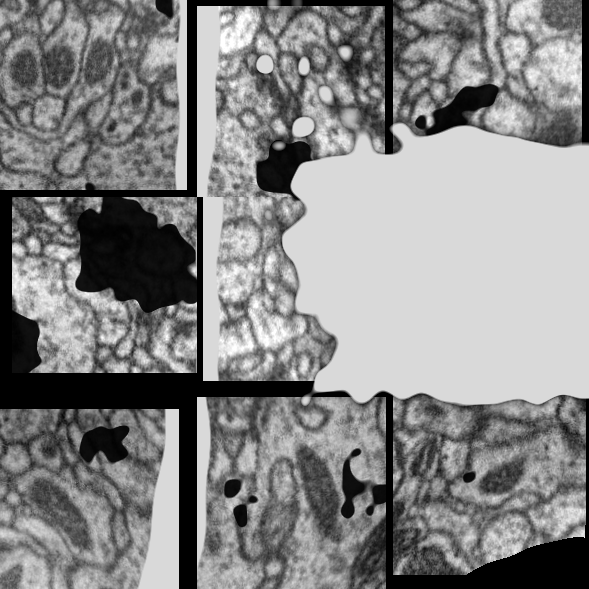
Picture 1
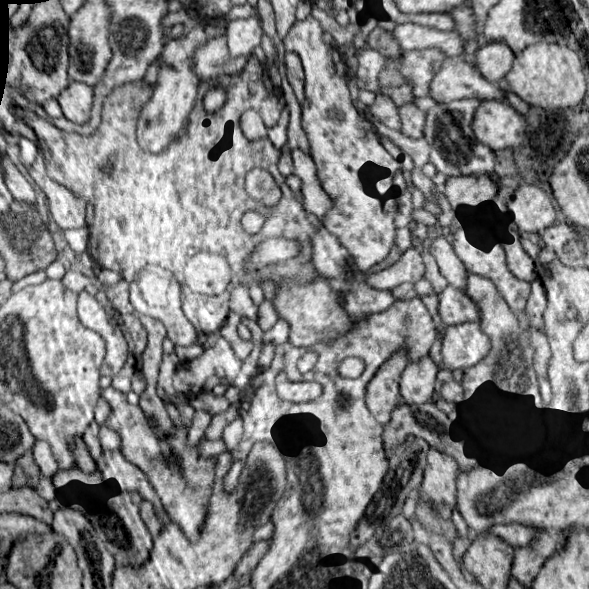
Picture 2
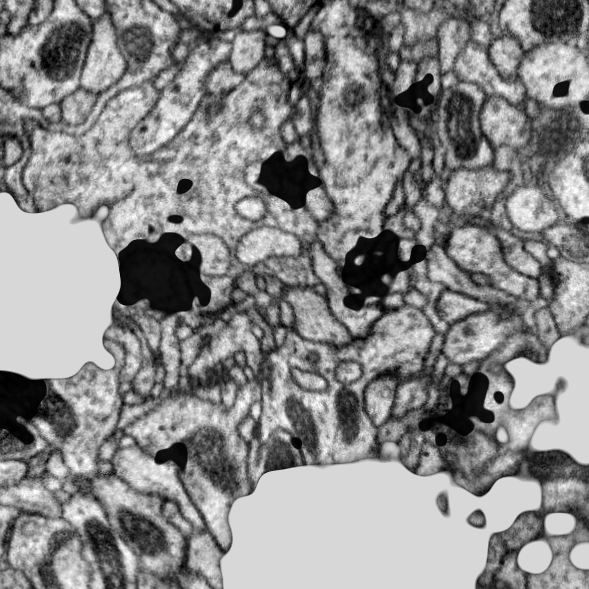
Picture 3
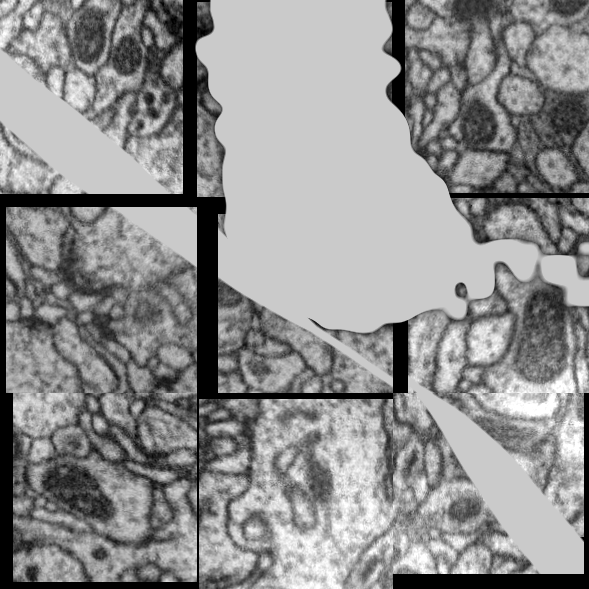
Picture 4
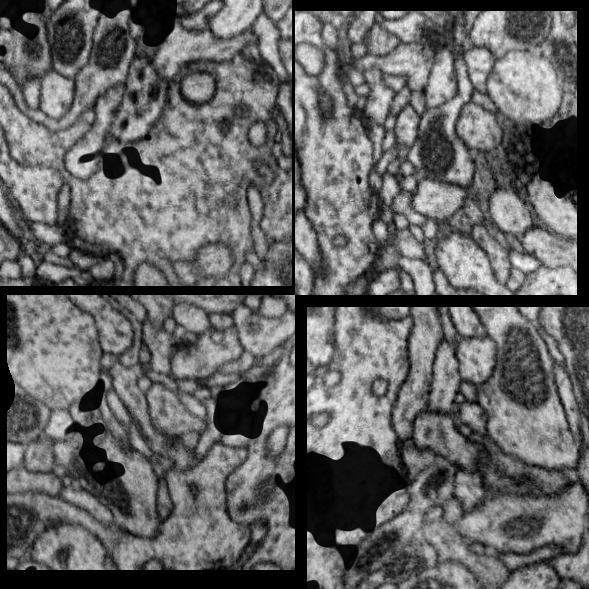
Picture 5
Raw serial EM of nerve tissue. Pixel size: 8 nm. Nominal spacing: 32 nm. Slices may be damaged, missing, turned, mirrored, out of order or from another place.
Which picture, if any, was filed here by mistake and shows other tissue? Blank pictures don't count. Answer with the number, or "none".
none

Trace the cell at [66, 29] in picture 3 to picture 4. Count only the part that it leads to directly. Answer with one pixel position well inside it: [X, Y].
[48, 47]

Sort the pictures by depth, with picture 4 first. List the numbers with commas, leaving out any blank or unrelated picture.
4, 5, 1, 2, 3

